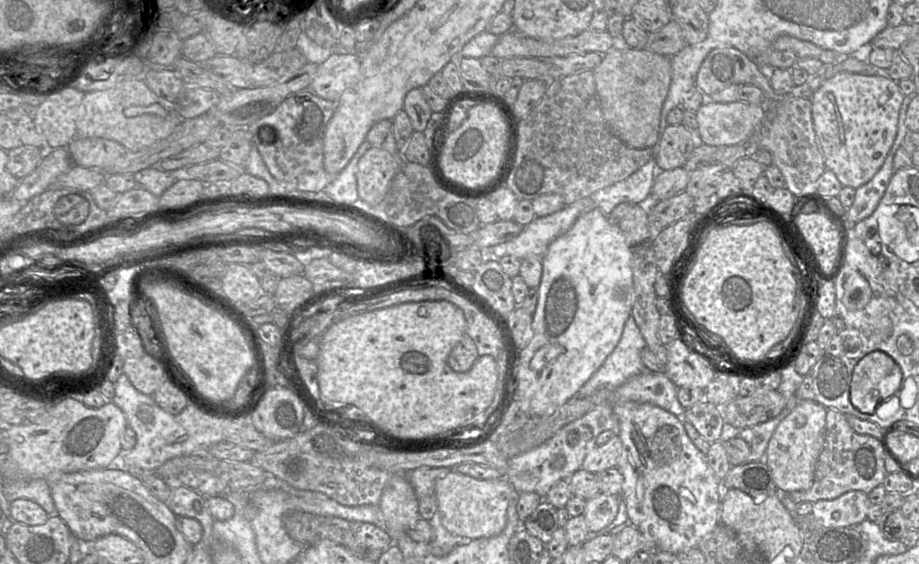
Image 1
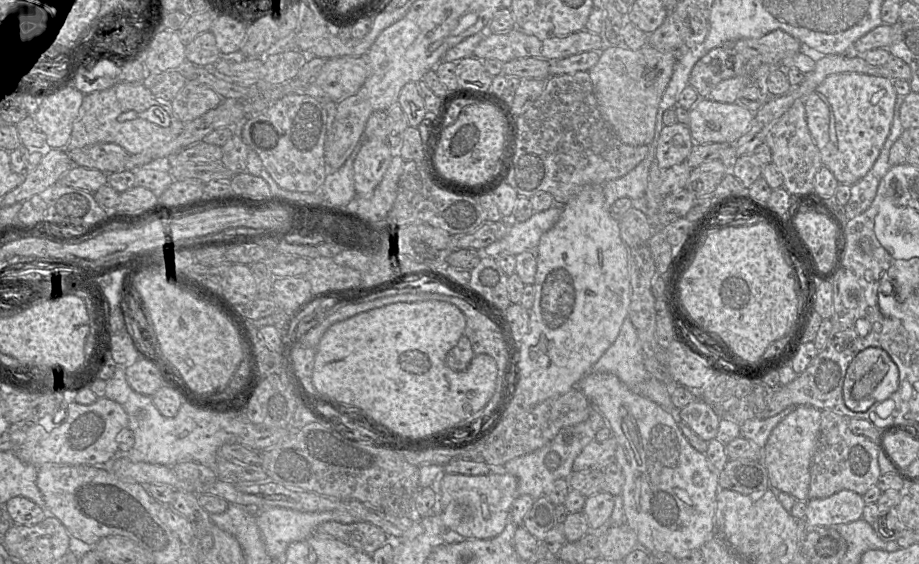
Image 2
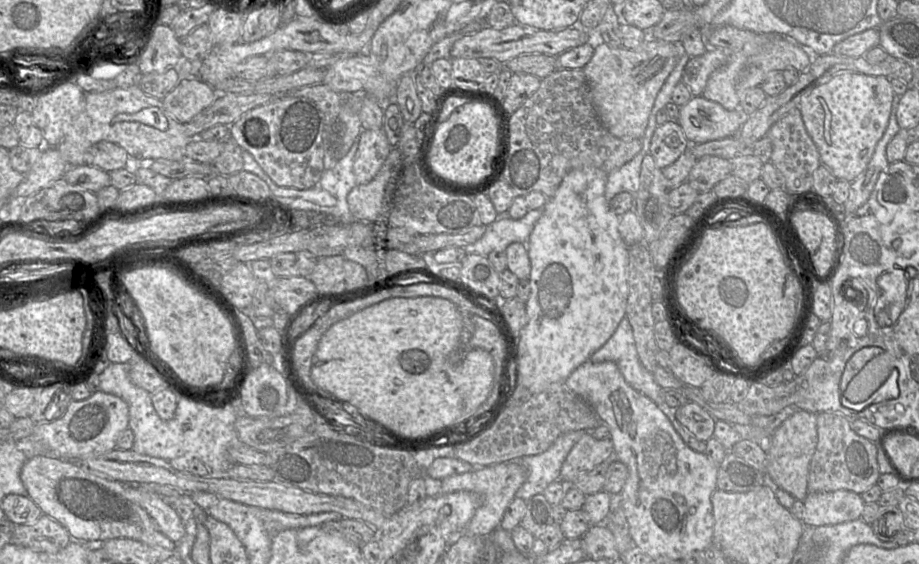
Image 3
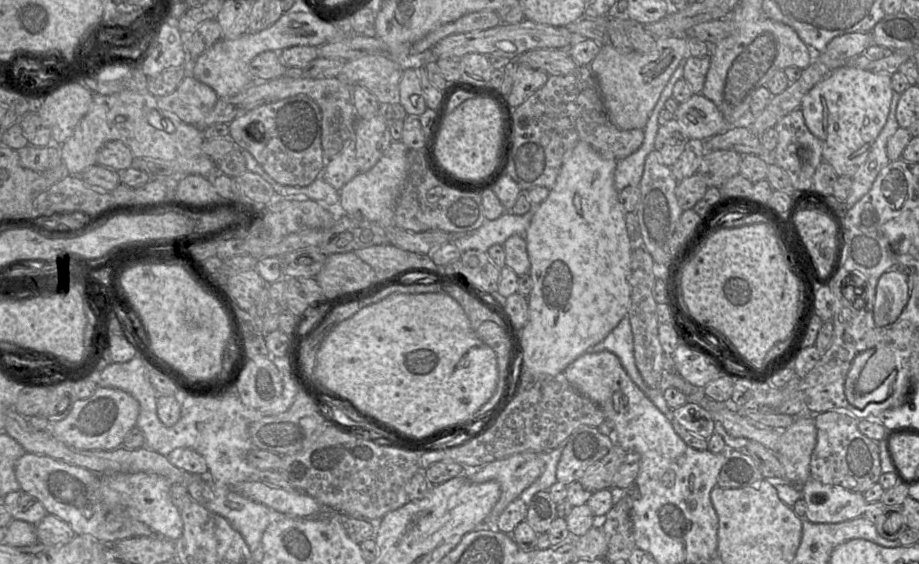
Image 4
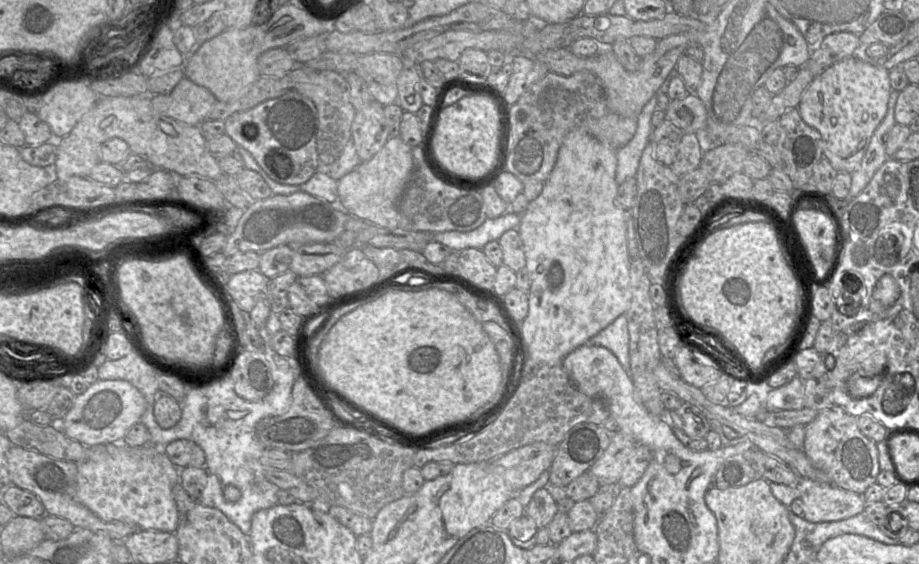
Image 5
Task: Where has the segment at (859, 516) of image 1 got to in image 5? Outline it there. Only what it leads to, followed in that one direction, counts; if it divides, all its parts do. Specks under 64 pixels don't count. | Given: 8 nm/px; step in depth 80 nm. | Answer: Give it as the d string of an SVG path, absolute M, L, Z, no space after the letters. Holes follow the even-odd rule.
M799 478L795 485L803 502L802 517L812 523L844 520L863 513L866 501L860 494Z

